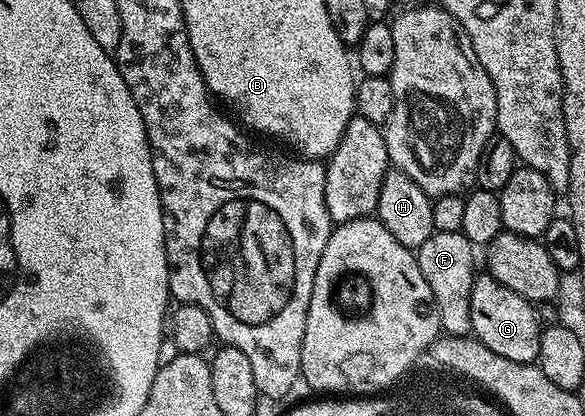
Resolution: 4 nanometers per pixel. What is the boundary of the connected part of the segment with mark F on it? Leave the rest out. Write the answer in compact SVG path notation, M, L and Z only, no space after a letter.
M434 231L423 245L415 248L417 264L423 272L427 285L431 285L431 293L435 297L435 305L439 309L439 321L442 332L446 335L469 335L471 325L471 289L477 263L473 260L475 244L462 231L443 233Z

